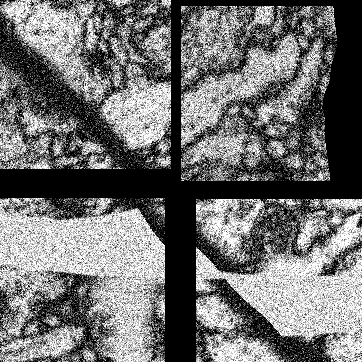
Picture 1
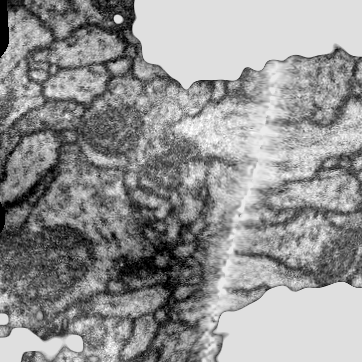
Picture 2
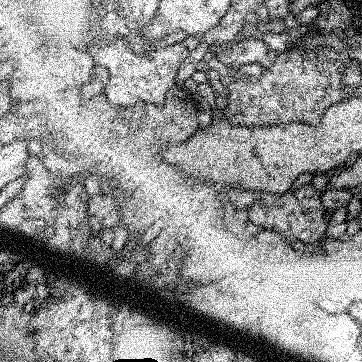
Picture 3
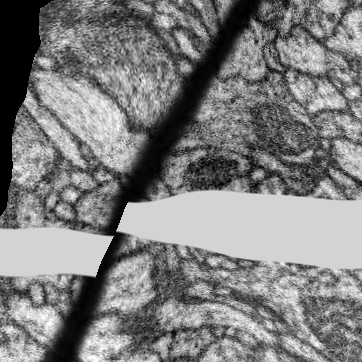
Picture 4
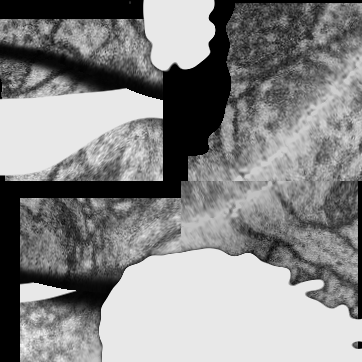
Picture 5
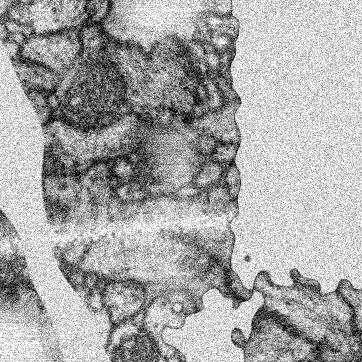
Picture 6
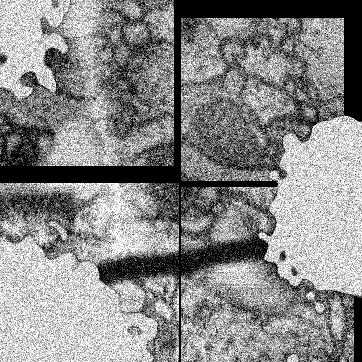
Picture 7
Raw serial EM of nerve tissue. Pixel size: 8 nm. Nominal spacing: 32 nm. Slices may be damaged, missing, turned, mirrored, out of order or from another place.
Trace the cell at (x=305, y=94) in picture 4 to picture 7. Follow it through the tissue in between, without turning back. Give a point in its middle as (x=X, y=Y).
(x=264, y=102)

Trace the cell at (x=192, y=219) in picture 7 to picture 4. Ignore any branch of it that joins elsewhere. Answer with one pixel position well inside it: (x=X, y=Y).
(x=219, y=261)

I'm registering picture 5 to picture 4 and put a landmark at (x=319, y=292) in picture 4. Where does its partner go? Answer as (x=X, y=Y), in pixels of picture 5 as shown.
(x=99, y=162)

